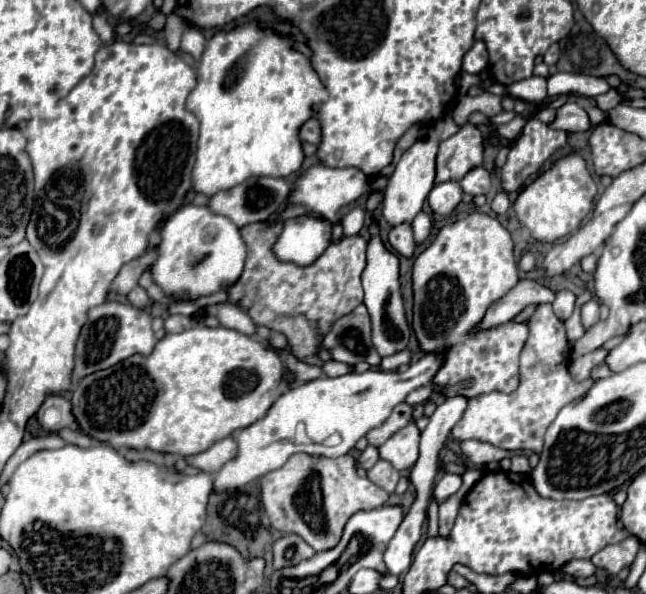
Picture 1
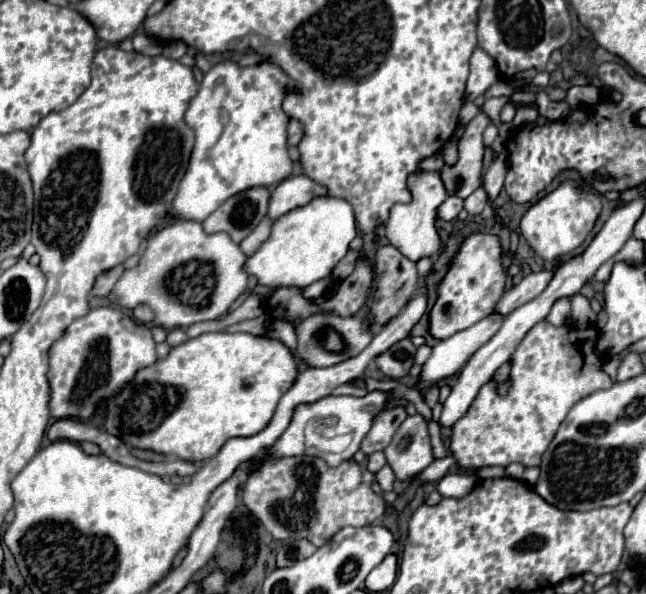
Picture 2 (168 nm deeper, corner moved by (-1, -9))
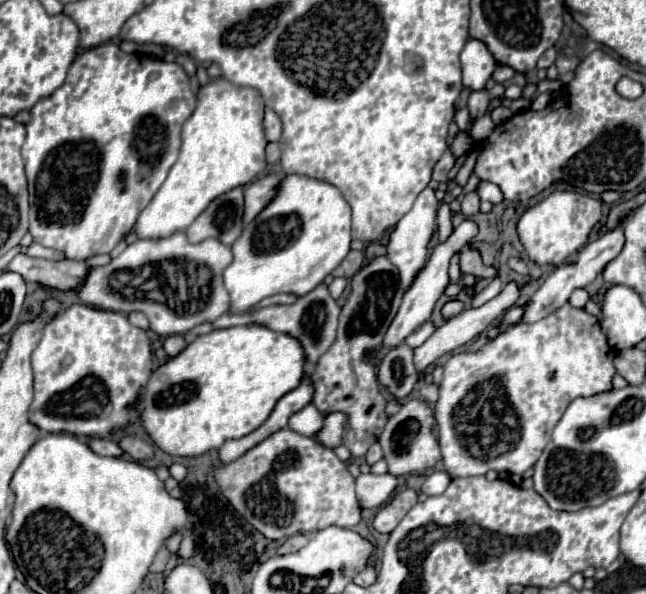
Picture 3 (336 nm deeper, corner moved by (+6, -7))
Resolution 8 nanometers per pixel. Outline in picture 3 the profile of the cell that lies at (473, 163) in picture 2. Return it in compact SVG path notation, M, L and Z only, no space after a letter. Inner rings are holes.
M472 91L470 99L468 99L468 111L470 111L470 121L482 117L488 113L488 103L490 103L490 97L488 97L488 91Z

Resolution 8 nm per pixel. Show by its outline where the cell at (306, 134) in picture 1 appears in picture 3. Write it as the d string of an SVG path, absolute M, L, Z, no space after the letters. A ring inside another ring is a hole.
M266 109L264 115L264 129L266 129L266 139L268 141L280 141L282 137L282 121L272 109Z

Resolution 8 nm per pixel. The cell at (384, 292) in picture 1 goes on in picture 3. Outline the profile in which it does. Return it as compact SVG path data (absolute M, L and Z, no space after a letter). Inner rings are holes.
M406 343L390 349L380 365L378 365L378 381L396 397L396 399L402 399L406 397L414 383L418 381L418 373L414 369L414 363L412 363L412 347L408 347Z

